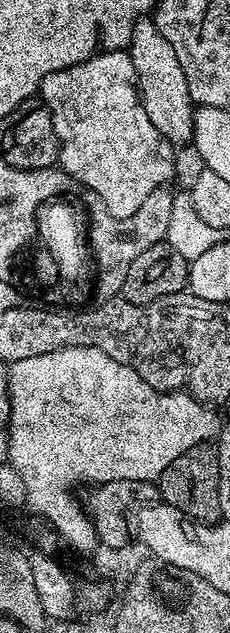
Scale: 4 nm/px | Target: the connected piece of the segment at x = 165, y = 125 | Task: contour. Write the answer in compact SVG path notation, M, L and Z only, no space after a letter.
M140 19L135 22L129 52L133 59L135 76L139 87L139 98L149 115L149 123L161 131L166 141L176 147L190 142L195 126L195 110L189 87L185 83L185 71L181 71L181 62L177 60L177 51L173 51L169 39L157 31L154 20Z

